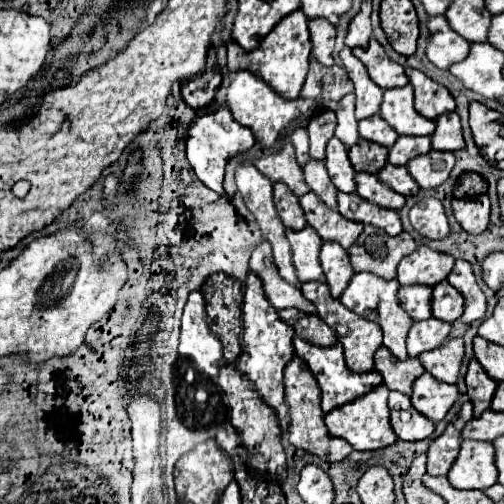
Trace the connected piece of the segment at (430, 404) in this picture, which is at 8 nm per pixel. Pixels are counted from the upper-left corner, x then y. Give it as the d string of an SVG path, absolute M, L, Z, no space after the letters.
M424 373L414 381L414 391L412 391L410 399L412 399L412 405L422 415L426 415L430 421L438 423L444 419L448 409L458 399L458 387L440 383L430 373Z

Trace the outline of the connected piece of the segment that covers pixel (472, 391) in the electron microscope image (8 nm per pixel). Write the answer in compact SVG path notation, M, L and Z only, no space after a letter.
M472 359L466 371L466 385L468 385L468 397L474 405L474 417L478 417L490 407L498 383L482 369L482 365L476 359Z

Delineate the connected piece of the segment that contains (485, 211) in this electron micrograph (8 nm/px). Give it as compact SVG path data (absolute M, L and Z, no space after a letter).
M476 195L472 199L452 201L454 217L472 235L480 235L490 225L490 199L488 195Z

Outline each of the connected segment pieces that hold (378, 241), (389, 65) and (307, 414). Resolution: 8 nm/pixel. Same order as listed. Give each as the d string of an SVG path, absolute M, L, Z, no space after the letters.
M364 225L358 241L348 249L348 255L354 273L368 271L382 279L396 279L398 263L416 249L416 241L406 231L390 237L374 225Z
M370 41L368 49L356 47L352 53L364 63L364 67L370 73L370 79L380 85L382 89L392 89L392 87L404 87L408 83L408 77L404 73L404 67L390 61L378 41Z
M292 357L292 361L284 369L284 387L286 387L286 403L290 411L290 443L298 449L304 449L308 453L318 455L324 461L342 461L352 453L352 445L348 441L342 441L340 437L332 437L324 425L324 413L320 409L320 387L306 367L306 363L298 357Z

